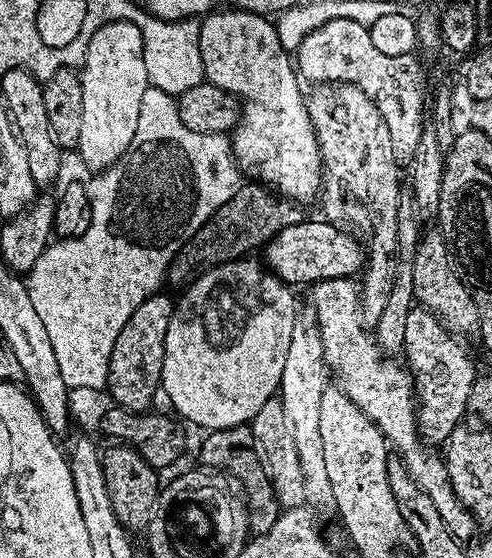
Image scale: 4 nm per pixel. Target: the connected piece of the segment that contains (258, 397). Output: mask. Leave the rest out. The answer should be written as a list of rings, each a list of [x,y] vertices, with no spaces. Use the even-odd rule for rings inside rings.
[[[252,257],[238,258],[235,262],[225,262],[216,270],[206,270],[204,274],[193,279],[191,285],[184,291],[185,294],[175,302],[175,317],[169,325],[169,332],[165,344],[163,356],[163,372],[161,373],[161,387],[167,389],[171,396],[171,404],[178,415],[185,414],[184,421],[201,422],[202,431],[222,430],[231,428],[235,424],[245,424],[250,421],[251,415],[262,406],[267,398],[274,397],[275,391],[281,384],[281,365],[287,361],[287,344],[289,343],[289,327],[295,324],[295,316],[299,309],[299,302],[289,295],[288,285],[284,285],[280,279],[266,268],[260,261],[253,263]]]

